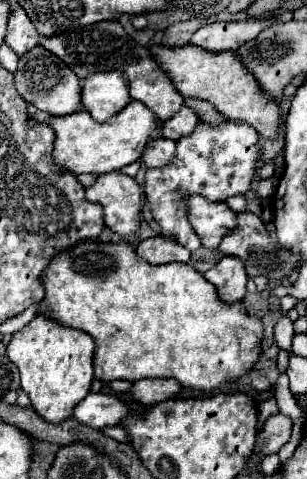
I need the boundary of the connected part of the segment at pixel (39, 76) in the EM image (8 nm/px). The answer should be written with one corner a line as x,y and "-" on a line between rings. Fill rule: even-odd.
36,46
26,56
20,58
18,70
16,70
16,90
26,102
34,104
44,112
50,112
52,116
64,116
64,114
74,114
82,110
80,78
56,54
52,54
42,46

